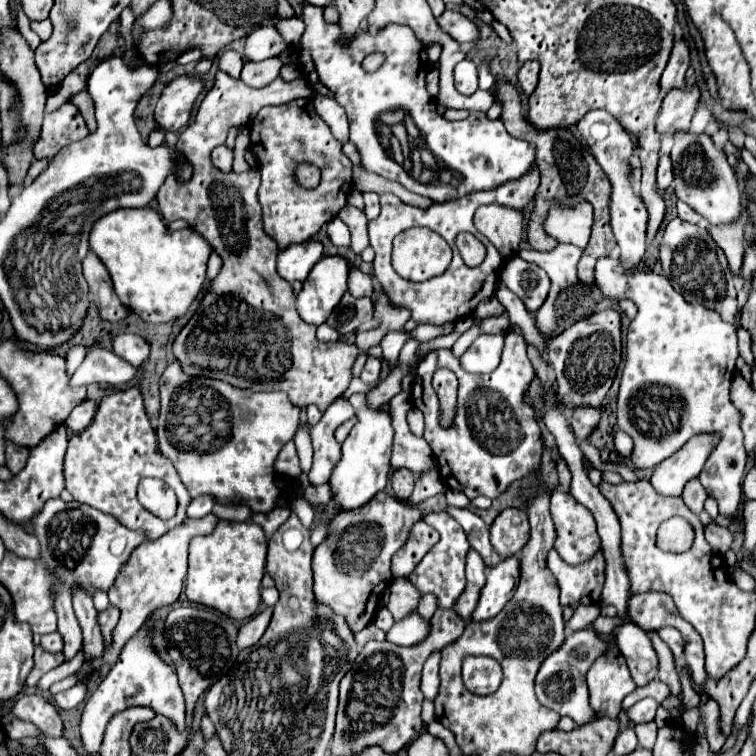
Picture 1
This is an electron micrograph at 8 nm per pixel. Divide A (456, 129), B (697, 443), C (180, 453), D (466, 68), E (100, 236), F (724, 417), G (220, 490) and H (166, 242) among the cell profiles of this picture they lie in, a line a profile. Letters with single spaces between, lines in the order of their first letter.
A
B
C G
D
E H
F

